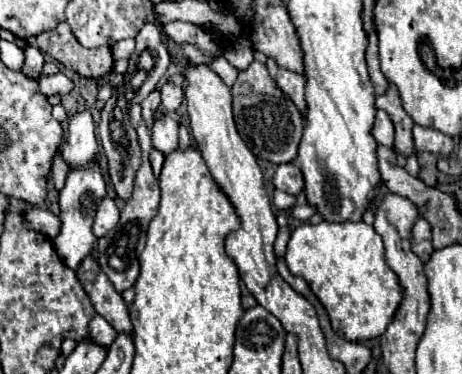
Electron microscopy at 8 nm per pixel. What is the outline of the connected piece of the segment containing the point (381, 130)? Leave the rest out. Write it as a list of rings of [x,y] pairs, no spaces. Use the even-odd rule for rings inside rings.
[[[378,111],[376,123],[372,127],[372,135],[380,145],[394,149],[394,125],[392,125],[392,119],[386,111]]]

